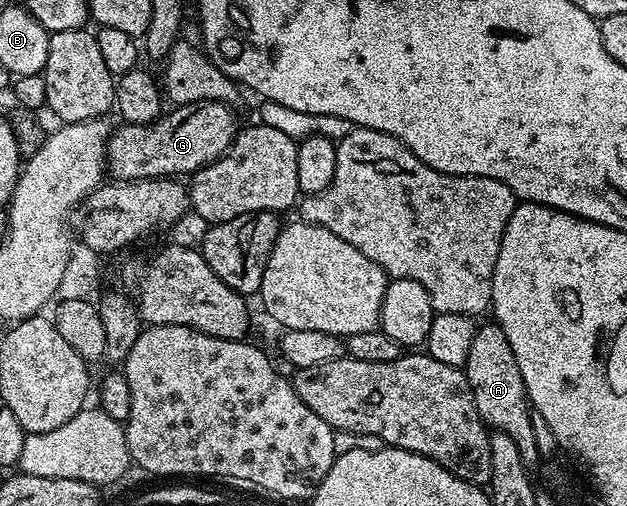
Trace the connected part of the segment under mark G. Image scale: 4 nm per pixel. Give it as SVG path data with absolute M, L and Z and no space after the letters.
M201 100L195 104L180 104L173 110L154 121L153 124L123 123L122 128L115 127L110 139L106 141L106 162L108 172L115 180L148 180L151 178L186 178L208 166L214 160L225 156L230 143L240 131L240 123L234 117L235 109L218 100Z

